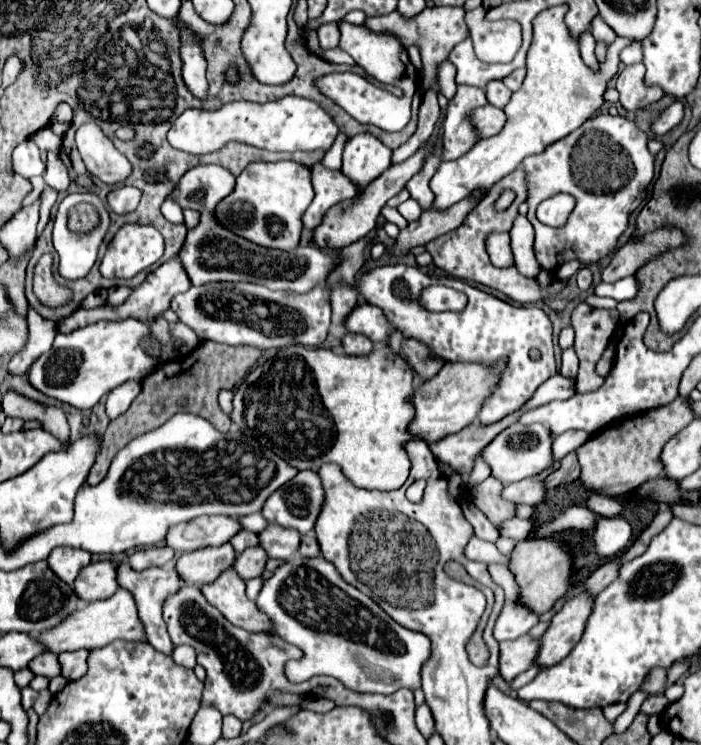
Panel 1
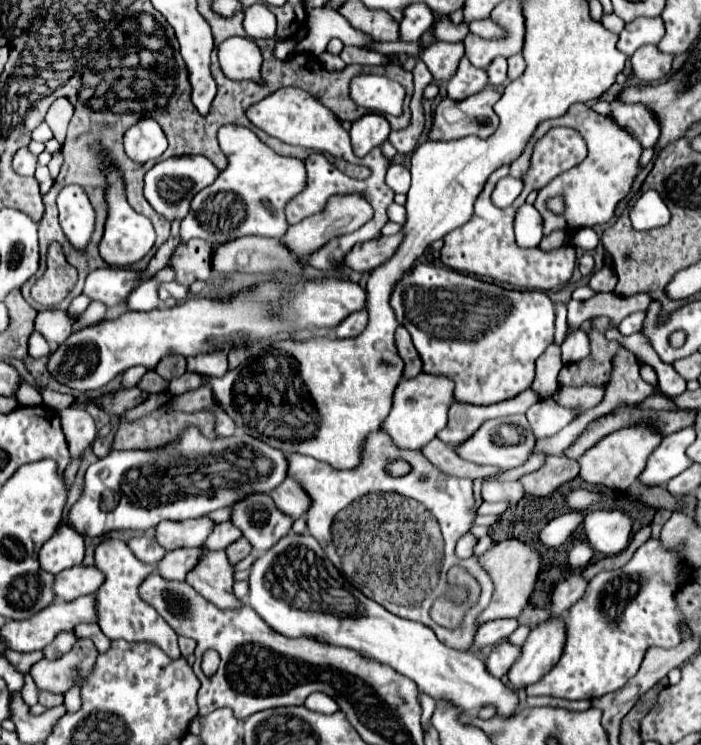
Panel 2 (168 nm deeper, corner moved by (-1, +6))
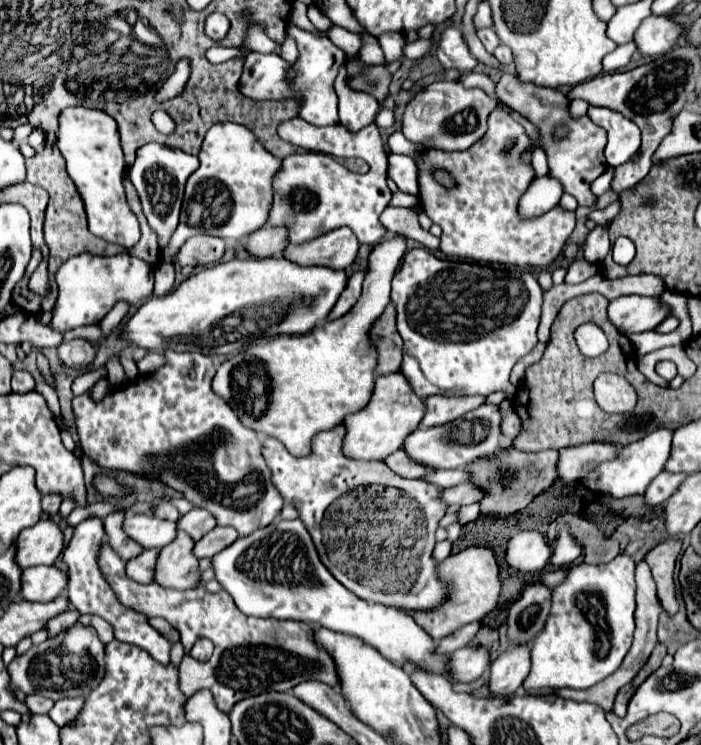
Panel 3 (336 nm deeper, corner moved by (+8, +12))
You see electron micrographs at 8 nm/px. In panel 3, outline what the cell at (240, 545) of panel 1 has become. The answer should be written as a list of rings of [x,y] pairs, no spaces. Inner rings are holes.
[[[195,508],[179,518],[179,530],[185,530],[193,540],[201,540],[201,536],[211,532],[215,526],[217,520],[213,520],[213,514],[205,512],[203,508]]]

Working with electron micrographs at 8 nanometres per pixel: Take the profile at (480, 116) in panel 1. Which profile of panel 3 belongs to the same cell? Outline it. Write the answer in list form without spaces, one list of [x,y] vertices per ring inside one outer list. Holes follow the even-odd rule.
[[[435,82],[421,90],[405,108],[403,134],[411,142],[431,142],[433,148],[445,152],[467,150],[487,132],[487,118],[493,108],[497,108],[497,100],[481,88],[467,88],[461,82]]]

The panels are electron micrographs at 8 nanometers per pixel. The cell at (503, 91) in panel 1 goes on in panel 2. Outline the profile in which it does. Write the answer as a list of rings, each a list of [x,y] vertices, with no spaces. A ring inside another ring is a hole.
[[[498,56],[494,62],[488,66],[488,80],[492,86],[500,86],[506,80],[506,58]]]

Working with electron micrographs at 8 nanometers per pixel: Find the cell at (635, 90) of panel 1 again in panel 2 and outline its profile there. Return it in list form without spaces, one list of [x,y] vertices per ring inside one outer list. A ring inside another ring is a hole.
[[[646,44],[634,52],[630,62],[632,62],[634,76],[644,84],[652,84],[652,82],[664,80],[670,74],[672,54],[660,52],[658,46]]]

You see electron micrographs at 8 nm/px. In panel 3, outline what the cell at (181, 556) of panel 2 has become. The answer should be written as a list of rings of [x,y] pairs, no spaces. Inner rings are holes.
[[[145,550],[141,556],[133,558],[127,562],[127,576],[141,582],[141,584],[151,584],[153,582],[153,568],[157,566],[157,550]]]

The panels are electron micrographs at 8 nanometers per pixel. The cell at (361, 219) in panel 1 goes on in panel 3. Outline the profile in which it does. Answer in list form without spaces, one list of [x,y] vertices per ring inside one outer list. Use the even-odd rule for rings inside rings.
[[[263,226],[257,232],[253,232],[247,240],[245,240],[245,248],[261,258],[267,256],[281,256],[283,248],[287,248],[289,238],[287,238],[287,230],[279,228],[279,226]]]

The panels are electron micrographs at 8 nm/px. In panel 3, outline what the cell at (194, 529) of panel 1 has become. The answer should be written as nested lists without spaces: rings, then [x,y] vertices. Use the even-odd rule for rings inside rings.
[[[135,514],[125,518],[125,532],[143,548],[163,548],[177,536],[177,522],[161,520],[151,514]]]

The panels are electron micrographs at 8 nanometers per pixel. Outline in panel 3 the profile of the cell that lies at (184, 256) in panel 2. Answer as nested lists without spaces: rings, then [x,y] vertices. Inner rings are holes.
[[[199,234],[189,238],[177,254],[179,266],[207,266],[221,260],[225,252],[225,242],[221,238],[213,238],[207,234]]]

